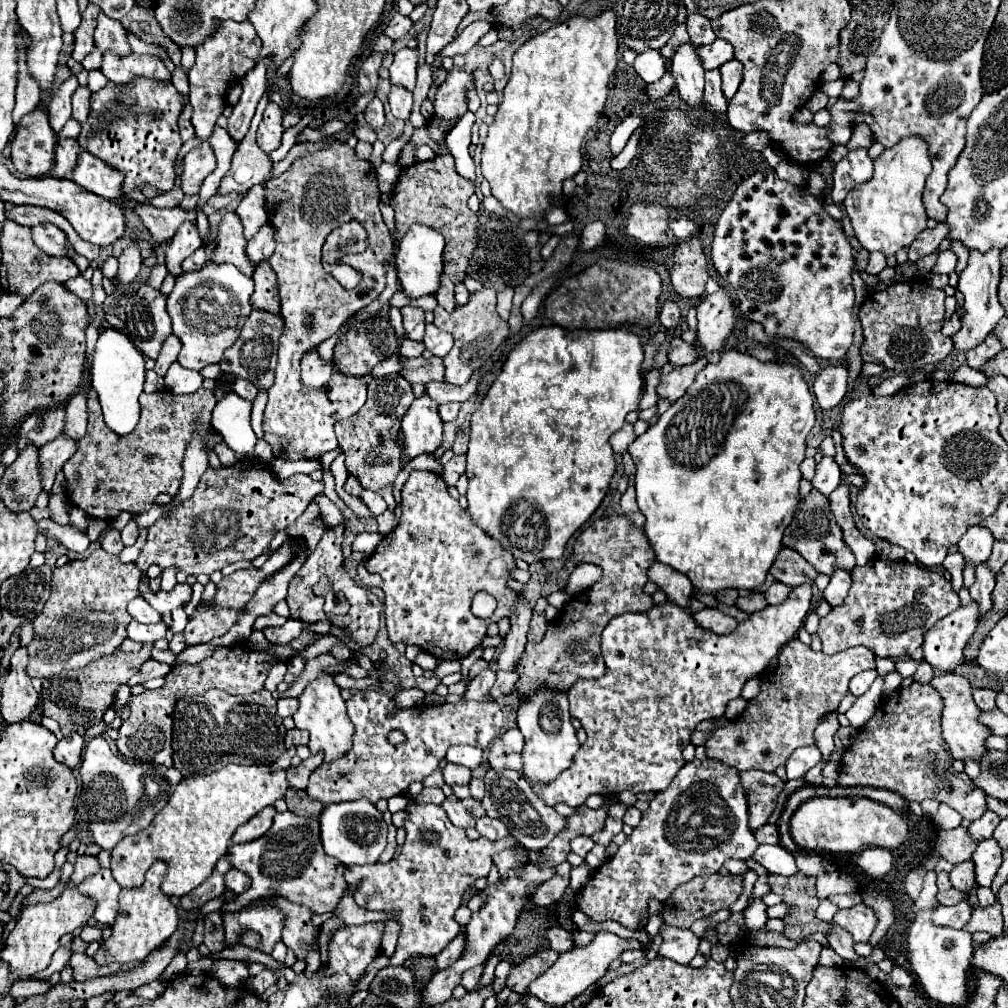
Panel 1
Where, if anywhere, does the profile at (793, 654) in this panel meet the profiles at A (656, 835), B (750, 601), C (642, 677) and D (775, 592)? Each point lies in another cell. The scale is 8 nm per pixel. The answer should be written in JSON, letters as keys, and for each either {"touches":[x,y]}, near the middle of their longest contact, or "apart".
{"A":{"touches":[722,764]},"B":"apart","C":{"touches":[784,645]},"D":"apart"}

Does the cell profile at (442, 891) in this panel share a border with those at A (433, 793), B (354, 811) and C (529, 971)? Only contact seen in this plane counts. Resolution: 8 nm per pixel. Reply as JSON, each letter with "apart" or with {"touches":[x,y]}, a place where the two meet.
{"A":{"touches":[427,802]},"B":{"touches":[361,864]},"C":"apart"}

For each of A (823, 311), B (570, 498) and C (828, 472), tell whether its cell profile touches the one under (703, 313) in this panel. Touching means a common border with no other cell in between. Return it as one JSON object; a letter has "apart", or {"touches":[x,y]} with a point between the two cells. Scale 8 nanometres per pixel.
{"A":{"touches":[732,298]},"B":"apart","C":"apart"}

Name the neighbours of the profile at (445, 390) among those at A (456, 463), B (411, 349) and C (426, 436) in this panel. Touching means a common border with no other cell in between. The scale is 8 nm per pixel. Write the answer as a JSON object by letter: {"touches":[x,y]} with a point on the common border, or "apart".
{"A":"apart","B":"apart","C":{"touches":[431,398]}}

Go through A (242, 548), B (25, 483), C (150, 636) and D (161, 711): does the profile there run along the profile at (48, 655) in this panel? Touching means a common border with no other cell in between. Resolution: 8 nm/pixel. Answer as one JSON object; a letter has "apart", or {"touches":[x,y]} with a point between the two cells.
{"A":{"touches":[137,568]},"B":"apart","C":{"touches":[126,628]},"D":"apart"}

